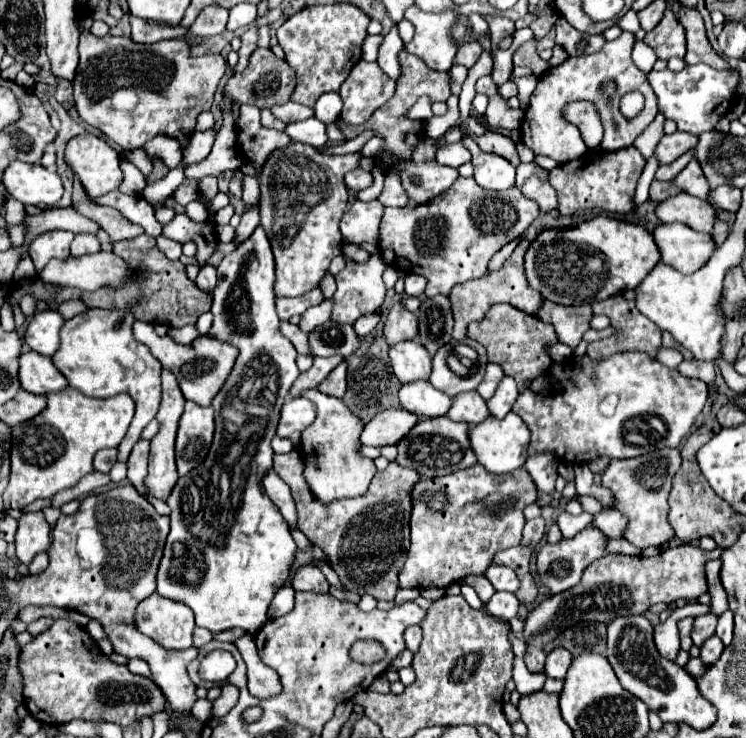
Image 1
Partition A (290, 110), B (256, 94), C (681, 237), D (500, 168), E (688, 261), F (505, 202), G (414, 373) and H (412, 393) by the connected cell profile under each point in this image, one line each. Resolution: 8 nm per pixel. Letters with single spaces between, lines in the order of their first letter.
A
B
C E
D
F
G
H

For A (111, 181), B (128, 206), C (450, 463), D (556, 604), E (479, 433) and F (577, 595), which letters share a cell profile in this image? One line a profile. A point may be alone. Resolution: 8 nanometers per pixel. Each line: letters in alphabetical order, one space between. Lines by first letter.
A
B
C
D F
E

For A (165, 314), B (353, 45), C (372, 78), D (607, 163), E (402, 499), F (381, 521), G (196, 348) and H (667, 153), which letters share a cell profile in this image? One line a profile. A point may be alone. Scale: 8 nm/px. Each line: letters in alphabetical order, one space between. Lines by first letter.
A
B
C
D
E F
G
H

